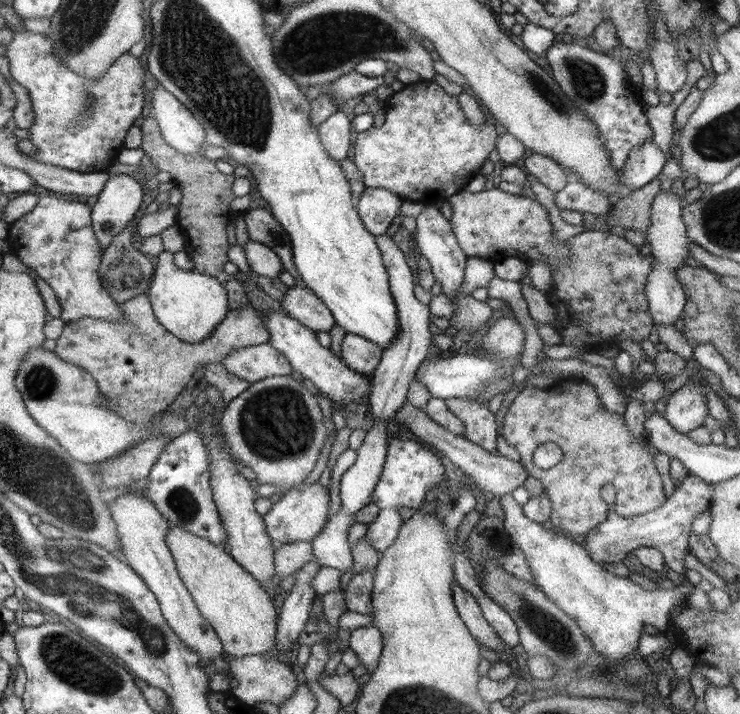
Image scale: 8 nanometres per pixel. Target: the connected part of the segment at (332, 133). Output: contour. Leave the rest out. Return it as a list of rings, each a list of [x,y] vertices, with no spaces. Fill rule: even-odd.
[[[338,111],[319,126],[320,140],[326,152],[335,160],[343,161],[350,148],[350,119]]]

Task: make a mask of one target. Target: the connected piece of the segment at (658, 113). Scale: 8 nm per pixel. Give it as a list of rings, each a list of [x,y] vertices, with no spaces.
[[[659,103],[656,106],[649,106],[644,113],[652,129],[654,143],[668,155],[671,153],[674,134],[672,123],[677,108],[673,103],[669,105]]]

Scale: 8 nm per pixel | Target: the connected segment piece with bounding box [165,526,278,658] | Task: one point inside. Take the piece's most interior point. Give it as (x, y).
(243, 615)

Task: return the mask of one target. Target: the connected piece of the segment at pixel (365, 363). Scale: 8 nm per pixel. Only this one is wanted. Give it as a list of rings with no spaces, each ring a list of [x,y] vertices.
[[[346,333],[342,339],[341,351],[343,362],[348,368],[364,375],[372,375],[380,362],[383,348],[363,336]]]

